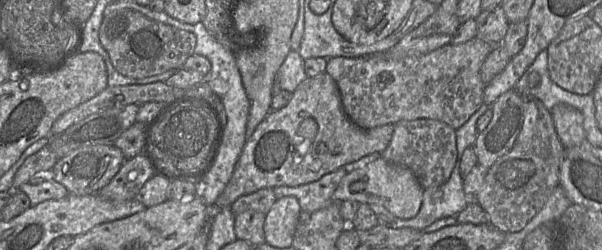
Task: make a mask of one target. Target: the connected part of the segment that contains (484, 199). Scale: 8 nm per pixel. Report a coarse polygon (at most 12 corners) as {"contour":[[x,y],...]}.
{"contour":[[541,101],[533,136],[501,156],[473,197],[518,232],[559,185],[565,154]]}

